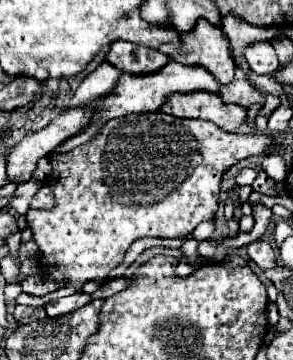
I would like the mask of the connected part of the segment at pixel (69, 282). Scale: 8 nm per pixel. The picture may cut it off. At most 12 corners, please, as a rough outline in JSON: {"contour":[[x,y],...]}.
{"contour":[[160,111],[48,157],[28,211],[58,287],[214,221],[274,137]]}

